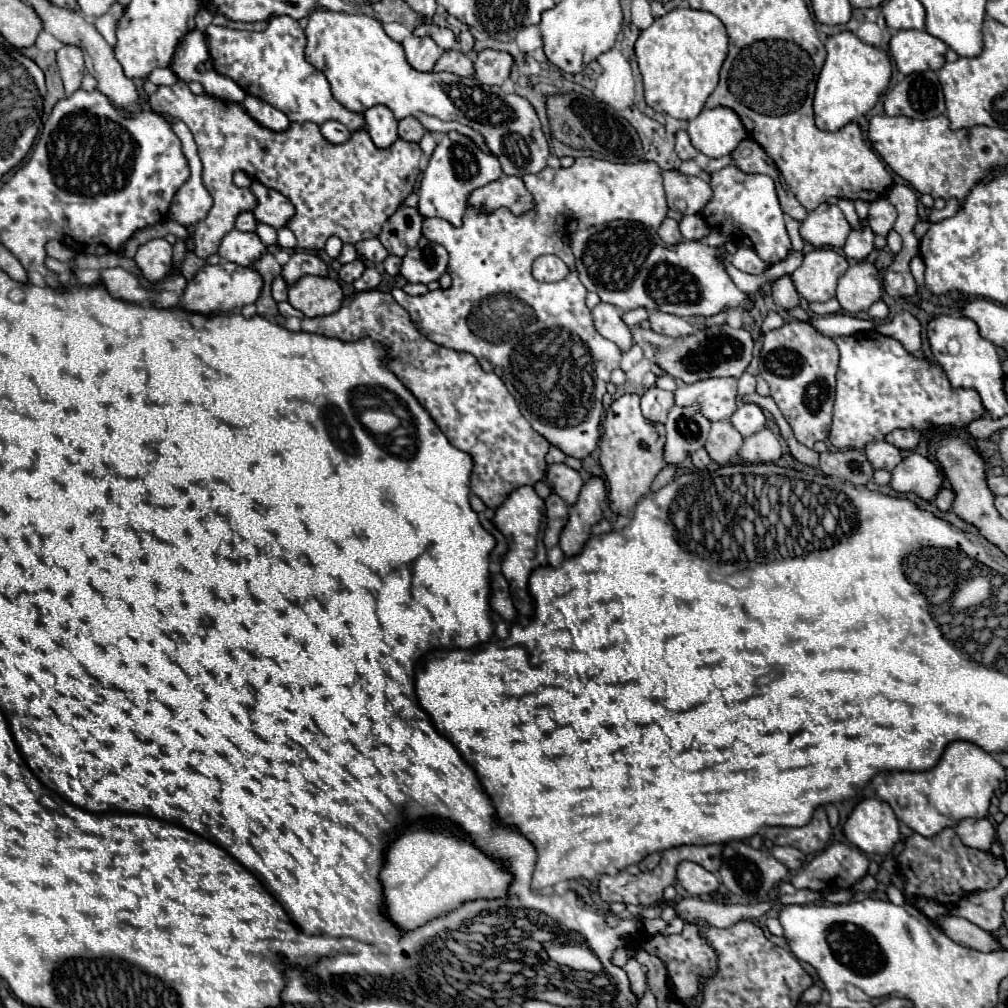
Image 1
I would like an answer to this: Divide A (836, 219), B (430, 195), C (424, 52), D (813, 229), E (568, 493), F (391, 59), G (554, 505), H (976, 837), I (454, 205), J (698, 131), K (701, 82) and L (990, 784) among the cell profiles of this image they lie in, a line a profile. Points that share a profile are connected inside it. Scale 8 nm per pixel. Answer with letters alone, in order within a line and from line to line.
A D
B I
C
E
F
G
H
J
K
L

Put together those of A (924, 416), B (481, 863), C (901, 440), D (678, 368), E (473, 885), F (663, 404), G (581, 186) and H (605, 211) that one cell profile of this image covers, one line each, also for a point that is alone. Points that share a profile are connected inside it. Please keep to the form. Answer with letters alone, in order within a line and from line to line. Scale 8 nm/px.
A
B E
C
D
F
G H

